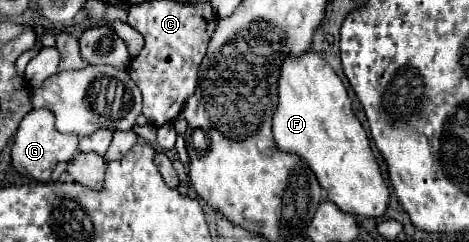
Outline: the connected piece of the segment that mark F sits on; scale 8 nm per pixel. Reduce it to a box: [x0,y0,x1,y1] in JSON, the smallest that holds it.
[272,49,390,217]

